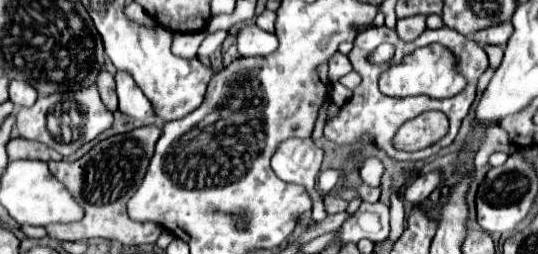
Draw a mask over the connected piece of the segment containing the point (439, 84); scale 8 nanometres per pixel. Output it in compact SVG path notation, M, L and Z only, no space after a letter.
M431 43L431 45L415 49L413 53L405 55L401 63L391 65L379 77L379 89L391 97L407 97L407 95L425 93L425 95L431 95L433 99L445 99L463 91L463 87L465 87L465 77L457 71L455 55L447 51L447 47L443 47L441 43Z

